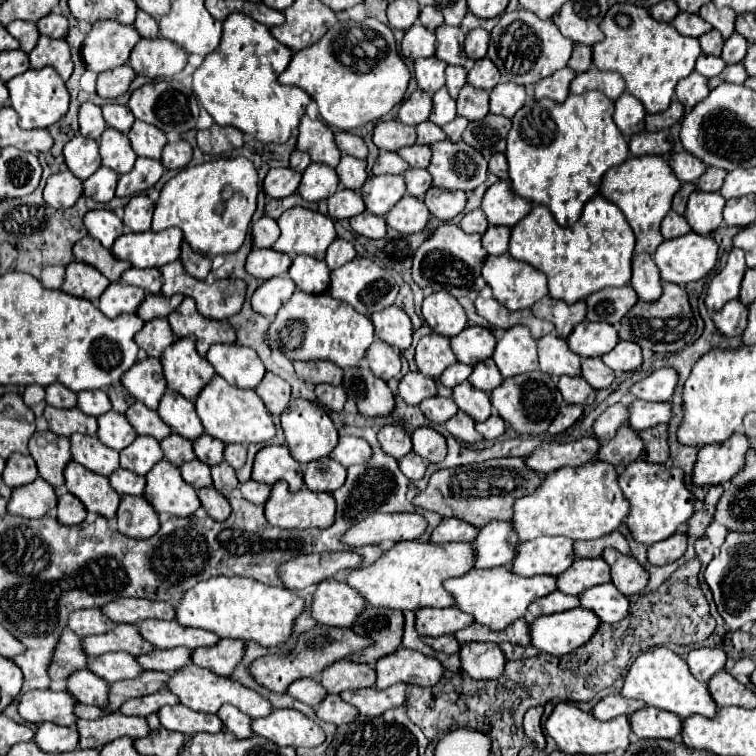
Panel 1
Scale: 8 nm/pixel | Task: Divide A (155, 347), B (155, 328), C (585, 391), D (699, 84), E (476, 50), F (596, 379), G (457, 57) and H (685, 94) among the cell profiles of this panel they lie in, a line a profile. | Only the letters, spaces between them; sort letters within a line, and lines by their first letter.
A B
C
D H
E
F
G

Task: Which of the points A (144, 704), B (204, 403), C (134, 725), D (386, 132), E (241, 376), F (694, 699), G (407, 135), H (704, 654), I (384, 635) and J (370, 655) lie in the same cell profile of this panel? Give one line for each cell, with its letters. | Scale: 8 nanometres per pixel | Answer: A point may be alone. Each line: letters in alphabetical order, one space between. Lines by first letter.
A
B
C
D G
E
F
H
I J

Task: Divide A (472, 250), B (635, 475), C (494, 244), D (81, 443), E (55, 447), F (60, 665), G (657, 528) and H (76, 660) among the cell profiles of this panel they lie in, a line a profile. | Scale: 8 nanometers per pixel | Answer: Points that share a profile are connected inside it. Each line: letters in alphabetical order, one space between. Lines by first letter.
A
B G
C
D
E
F H

